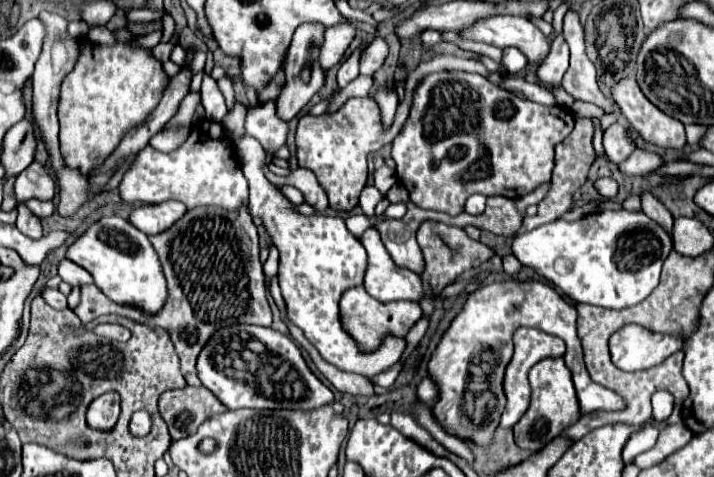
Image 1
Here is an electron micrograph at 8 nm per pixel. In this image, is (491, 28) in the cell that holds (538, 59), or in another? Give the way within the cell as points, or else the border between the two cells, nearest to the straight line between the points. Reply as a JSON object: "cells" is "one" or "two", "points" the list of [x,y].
{"cells":"one","points":[[495,26]]}

